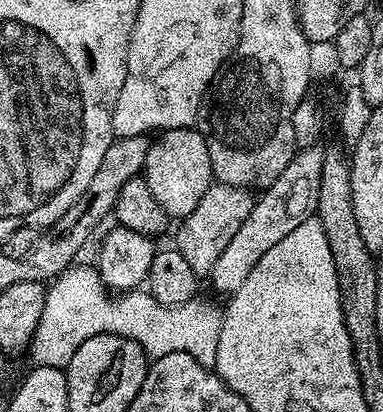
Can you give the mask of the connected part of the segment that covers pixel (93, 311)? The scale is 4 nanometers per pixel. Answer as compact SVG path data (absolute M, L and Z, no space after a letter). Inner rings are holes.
M72 264L50 283L47 292L47 303L43 320L39 323L39 333L33 343L34 349L39 349L38 365L45 368L63 370L73 360L73 352L89 340L89 336L102 334L120 334L137 344L146 352L148 359L154 360L161 356L169 356L169 352L185 352L197 360L197 364L208 368L214 367L217 360L217 340L221 336L223 315L220 307L210 306L207 302L192 300L180 306L162 306L149 292L136 288L130 292L120 293L119 298L110 298L108 287L103 285L99 271L94 265L79 266Z

